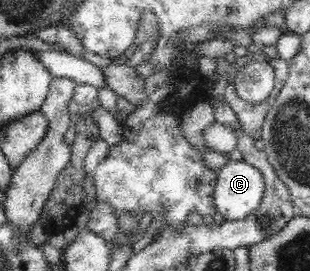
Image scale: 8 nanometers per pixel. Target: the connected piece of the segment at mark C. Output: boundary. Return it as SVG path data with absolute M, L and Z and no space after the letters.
M228 160L218 170L213 206L226 221L242 220L260 206L264 192L263 174L255 166Z

